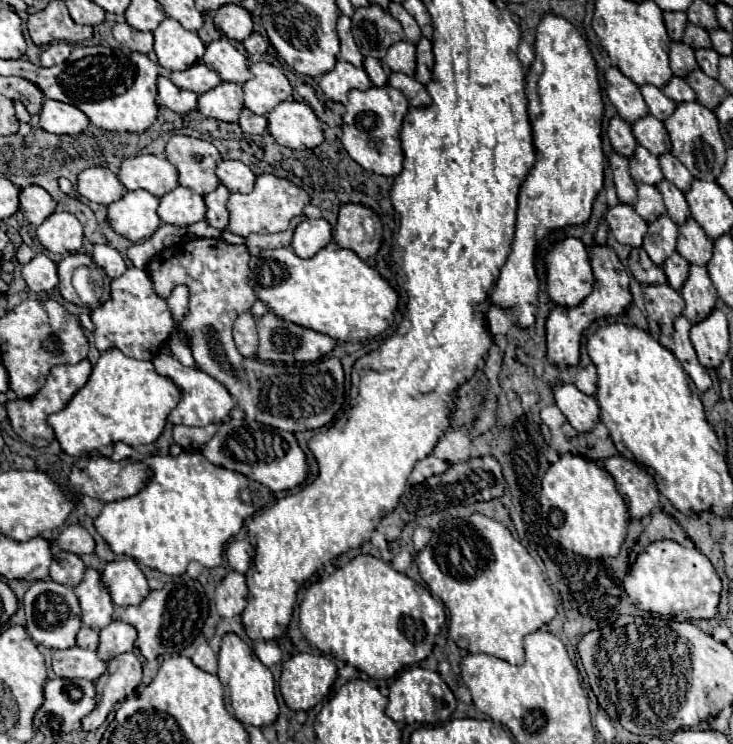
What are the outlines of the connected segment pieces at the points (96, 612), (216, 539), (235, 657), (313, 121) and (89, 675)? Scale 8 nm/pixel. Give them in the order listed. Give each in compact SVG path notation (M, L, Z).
M87 569L83 581L75 587L75 595L81 603L81 621L95 631L101 631L113 621L113 603L107 587L101 581L97 569Z
M183 451L177 457L149 457L153 479L137 495L105 503L101 515L95 519L95 527L113 553L129 555L165 575L183 575L189 561L217 567L225 543L239 533L241 523L271 501L273 493L267 485L213 465L201 451Z
M229 633L223 637L221 651L219 651L219 681L225 689L225 705L231 715L241 721L243 725L253 727L269 727L275 723L279 715L279 705L275 699L275 681L271 671L253 655L251 647L243 643L237 635Z
M283 101L267 117L269 133L289 149L313 149L323 143L323 121L307 103Z
M83 647L55 651L51 657L51 667L57 677L63 679L81 677L89 681L95 681L99 675L107 671L107 663L97 655L97 651L89 651Z

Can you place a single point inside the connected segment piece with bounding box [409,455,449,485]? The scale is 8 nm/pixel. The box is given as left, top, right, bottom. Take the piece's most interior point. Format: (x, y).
(430, 466)

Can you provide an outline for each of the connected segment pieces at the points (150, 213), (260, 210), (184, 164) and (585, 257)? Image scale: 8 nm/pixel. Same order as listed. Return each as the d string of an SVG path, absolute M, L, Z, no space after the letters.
M127 191L119 201L109 205L107 219L115 233L127 237L129 241L141 241L149 239L161 225L157 207L159 199L149 191Z
M263 173L255 181L255 189L251 193L233 193L229 197L229 225L227 229L245 237L249 233L277 233L289 227L289 221L295 215L303 215L303 207L311 203L311 197L305 189L295 185L289 179L275 177L271 173Z
M173 135L165 147L165 157L179 169L179 185L191 187L199 195L207 195L219 185L215 167L221 163L221 153L211 141Z
M569 237L553 245L553 249L547 253L547 293L555 305L577 307L593 291L593 283L595 279L593 279L589 251L581 239Z

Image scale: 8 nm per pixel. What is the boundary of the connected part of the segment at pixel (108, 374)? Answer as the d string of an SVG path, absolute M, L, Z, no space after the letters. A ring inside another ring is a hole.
M111 347L101 353L85 387L65 405L63 411L49 417L55 439L69 455L111 455L111 447L123 441L131 447L155 443L165 429L171 409L179 403L181 389L171 377L159 375L153 361L133 359Z

